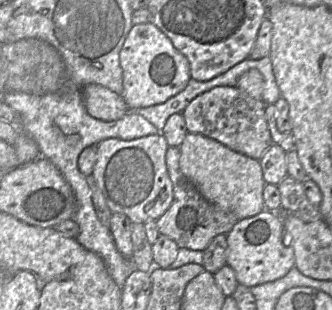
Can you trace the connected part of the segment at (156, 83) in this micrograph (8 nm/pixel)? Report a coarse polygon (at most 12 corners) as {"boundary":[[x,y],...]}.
{"boundary":[[153,23],[119,52],[129,110],[161,104],[191,79],[187,58]]}

